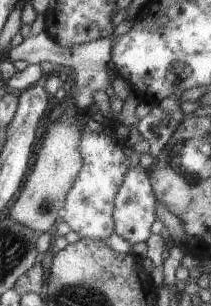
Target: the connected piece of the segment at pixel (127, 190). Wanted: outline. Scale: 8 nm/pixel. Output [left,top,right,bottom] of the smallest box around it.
[113,164,156,246]

